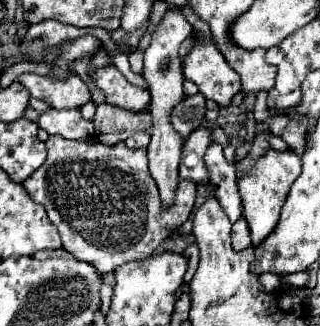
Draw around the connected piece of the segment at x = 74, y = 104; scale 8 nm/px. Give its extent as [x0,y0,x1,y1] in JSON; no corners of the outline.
[16,73,90,109]

